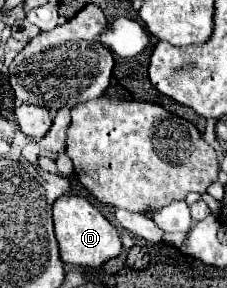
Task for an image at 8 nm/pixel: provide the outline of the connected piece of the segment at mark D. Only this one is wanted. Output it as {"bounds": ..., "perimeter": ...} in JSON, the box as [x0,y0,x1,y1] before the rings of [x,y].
{"bounds":[52,197,122,267],"perimeter":[[[60,197],[52,209],[54,217],[54,231],[60,245],[60,257],[64,263],[70,265],[84,265],[84,267],[98,267],[104,261],[120,255],[122,241],[118,231],[104,219],[104,215],[84,197]]]}

